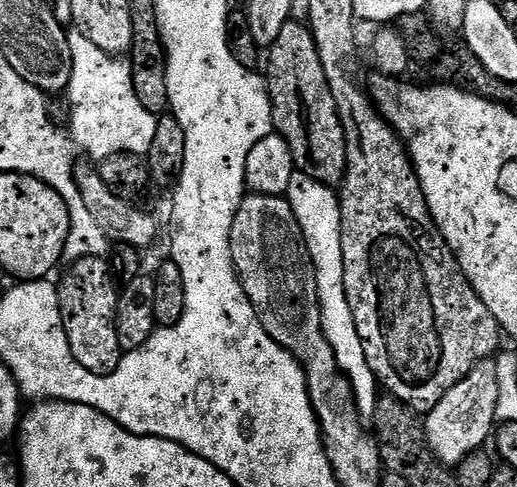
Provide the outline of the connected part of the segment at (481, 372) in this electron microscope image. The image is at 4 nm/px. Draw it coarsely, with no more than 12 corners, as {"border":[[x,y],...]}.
{"border":[[476,364],[425,415],[446,466],[483,449],[499,417],[497,364]]}

